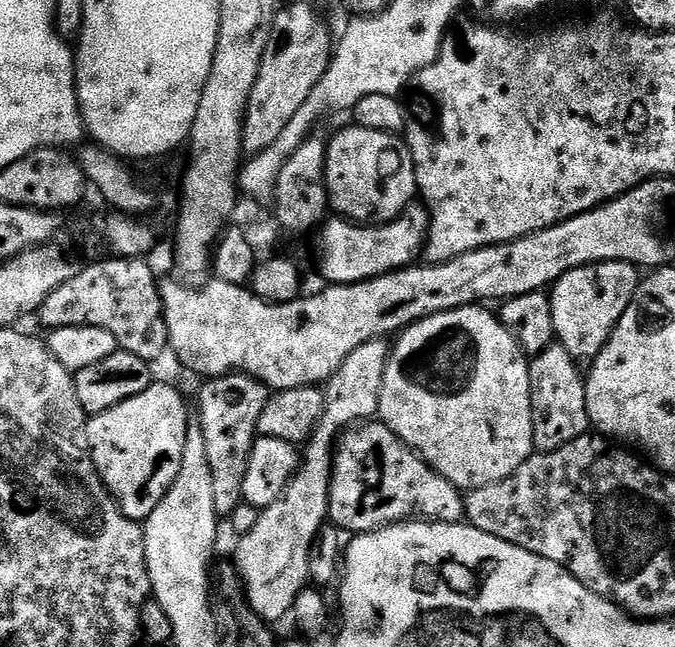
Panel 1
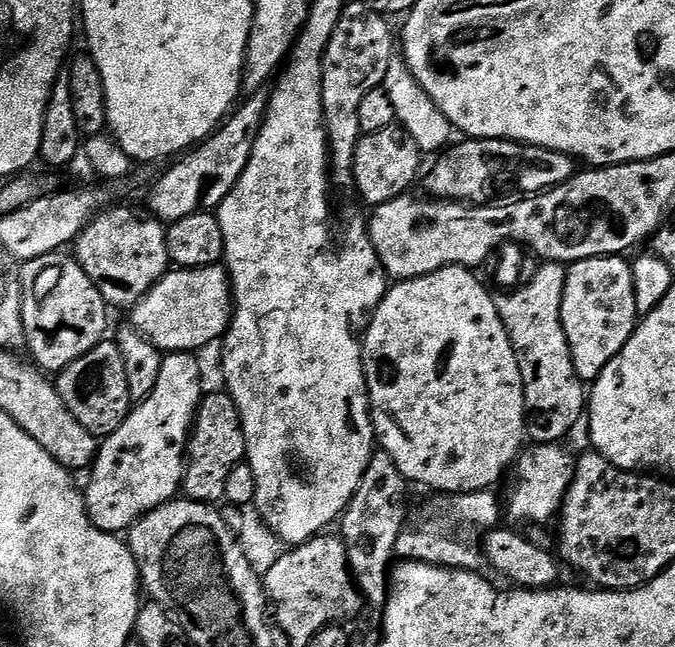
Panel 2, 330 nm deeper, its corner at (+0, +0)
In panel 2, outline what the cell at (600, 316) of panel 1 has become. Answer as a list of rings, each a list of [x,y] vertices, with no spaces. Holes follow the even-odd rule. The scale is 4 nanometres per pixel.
[[[623,255],[586,258],[576,264],[567,265],[566,286],[562,294],[562,330],[566,330],[566,342],[570,342],[574,370],[581,380],[595,382],[602,370],[606,370],[609,362],[622,350],[622,346],[630,342],[630,338],[636,333],[638,313],[632,265]]]

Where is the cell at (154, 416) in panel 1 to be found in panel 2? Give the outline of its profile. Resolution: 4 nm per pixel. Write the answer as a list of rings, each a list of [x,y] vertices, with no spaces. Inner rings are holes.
[[[169,352],[164,356],[162,371],[158,374],[158,386],[150,390],[146,399],[139,401],[129,411],[128,417],[114,430],[114,434],[99,441],[96,458],[90,465],[92,477],[88,488],[83,489],[84,505],[88,517],[98,530],[113,534],[127,533],[128,529],[147,512],[177,499],[186,471],[186,453],[192,429],[196,423],[196,412],[206,395],[204,380],[200,377],[200,364],[191,352]]]

